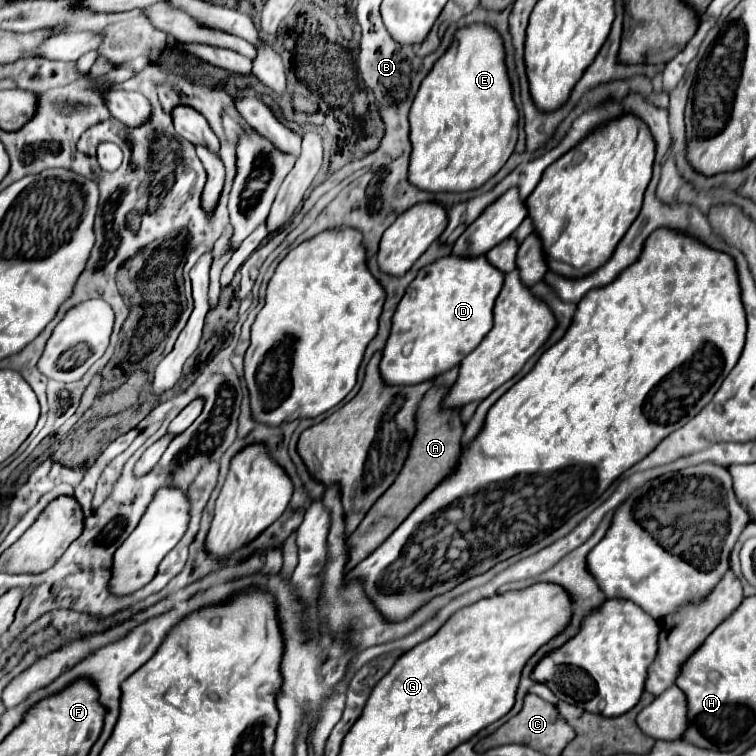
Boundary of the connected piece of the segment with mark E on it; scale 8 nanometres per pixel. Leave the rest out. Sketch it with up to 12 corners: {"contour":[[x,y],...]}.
{"contour":[[471,25],[411,105],[411,185],[467,193],[519,113],[503,41]]}

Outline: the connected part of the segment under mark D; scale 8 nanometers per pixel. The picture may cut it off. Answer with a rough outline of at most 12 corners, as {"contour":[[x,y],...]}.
{"contour":[[443,257],[407,287],[379,365],[417,385],[493,327],[503,273]]}

